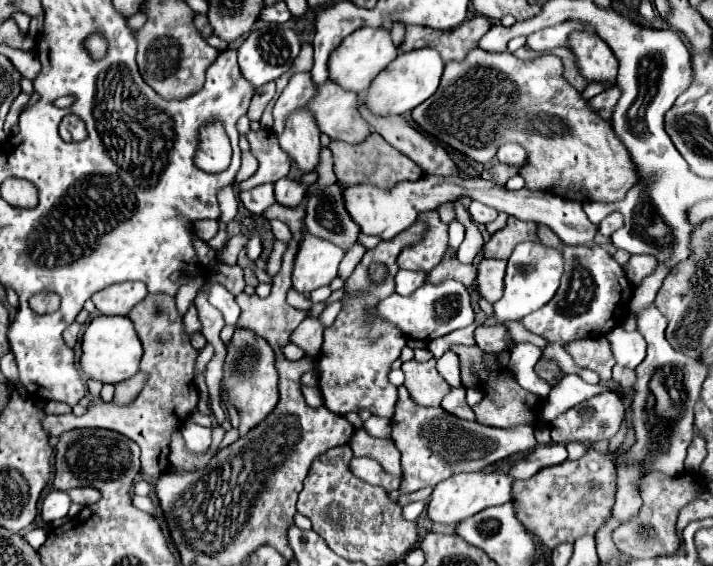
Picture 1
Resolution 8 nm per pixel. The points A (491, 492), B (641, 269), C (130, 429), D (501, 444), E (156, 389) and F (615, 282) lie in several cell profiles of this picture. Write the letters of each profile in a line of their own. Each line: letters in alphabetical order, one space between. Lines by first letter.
A
B
C E
D
F

